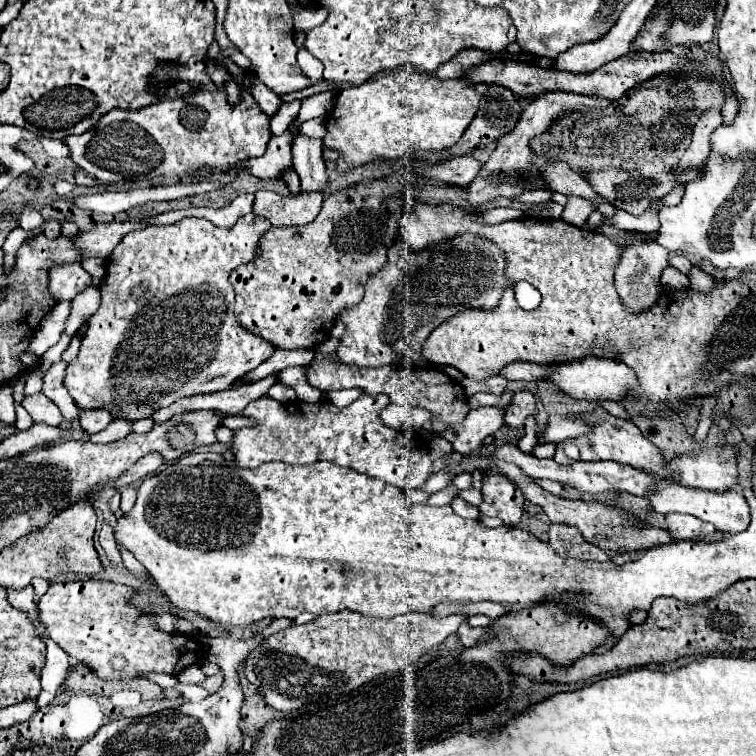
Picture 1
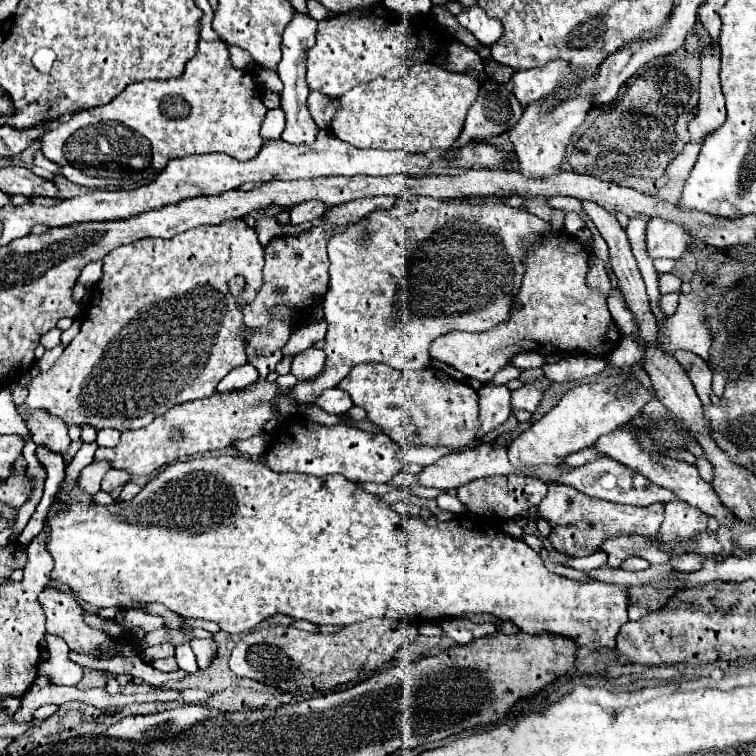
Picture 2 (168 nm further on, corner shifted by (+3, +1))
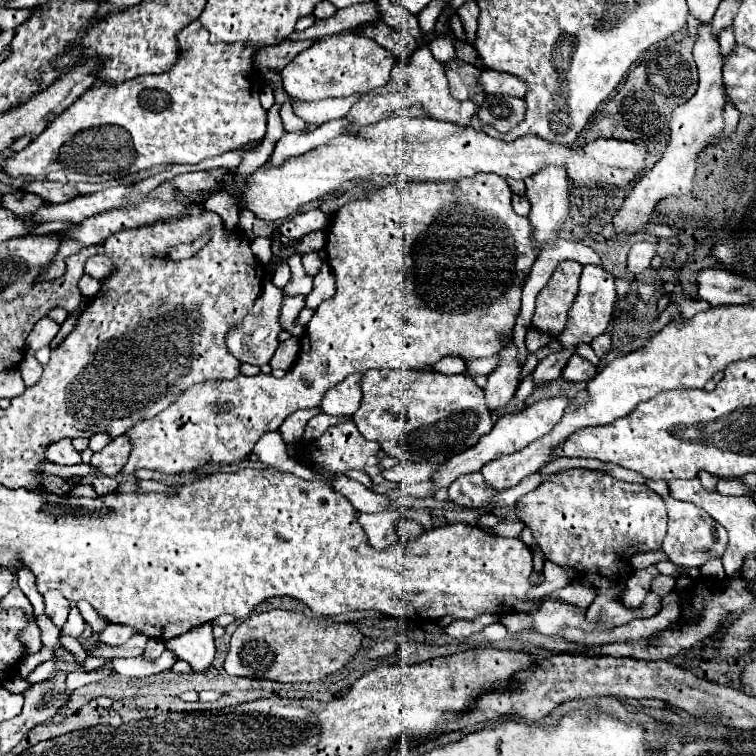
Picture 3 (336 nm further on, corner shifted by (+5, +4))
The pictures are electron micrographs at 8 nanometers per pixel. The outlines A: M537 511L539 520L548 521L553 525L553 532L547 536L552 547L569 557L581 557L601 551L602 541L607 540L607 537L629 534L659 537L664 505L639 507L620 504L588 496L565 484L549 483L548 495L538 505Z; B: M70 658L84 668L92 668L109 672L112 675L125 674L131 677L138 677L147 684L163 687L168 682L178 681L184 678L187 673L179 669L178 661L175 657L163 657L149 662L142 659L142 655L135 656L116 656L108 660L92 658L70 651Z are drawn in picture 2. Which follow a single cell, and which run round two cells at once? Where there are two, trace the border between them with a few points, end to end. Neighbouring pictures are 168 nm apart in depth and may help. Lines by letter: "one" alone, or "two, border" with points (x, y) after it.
A: one
B: two, border (147, 662), (161, 671), (178, 669)

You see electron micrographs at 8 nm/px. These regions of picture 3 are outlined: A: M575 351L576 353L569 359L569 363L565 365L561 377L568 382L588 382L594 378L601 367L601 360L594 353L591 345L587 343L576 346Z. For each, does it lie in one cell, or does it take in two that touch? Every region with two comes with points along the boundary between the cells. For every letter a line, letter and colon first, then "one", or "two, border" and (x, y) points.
A: two, border (574, 354), (587, 358), (598, 368)

